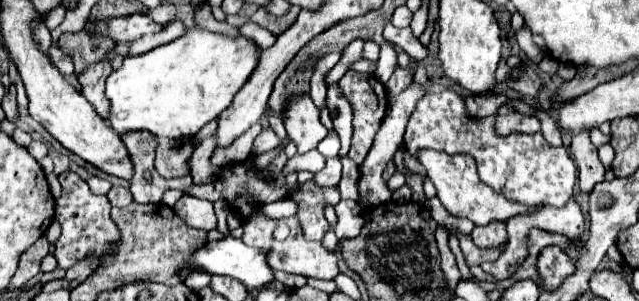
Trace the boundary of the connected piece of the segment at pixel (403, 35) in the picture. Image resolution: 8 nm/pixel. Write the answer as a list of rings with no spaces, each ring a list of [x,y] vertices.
[[[387,23],[383,35],[385,35],[387,41],[393,41],[395,45],[403,47],[403,49],[405,49],[411,57],[415,57],[417,61],[423,61],[423,59],[427,57],[427,47],[423,47],[423,45],[419,43],[419,39],[411,33],[409,27],[407,27],[407,29],[397,29],[397,27],[393,27],[391,23]]]

